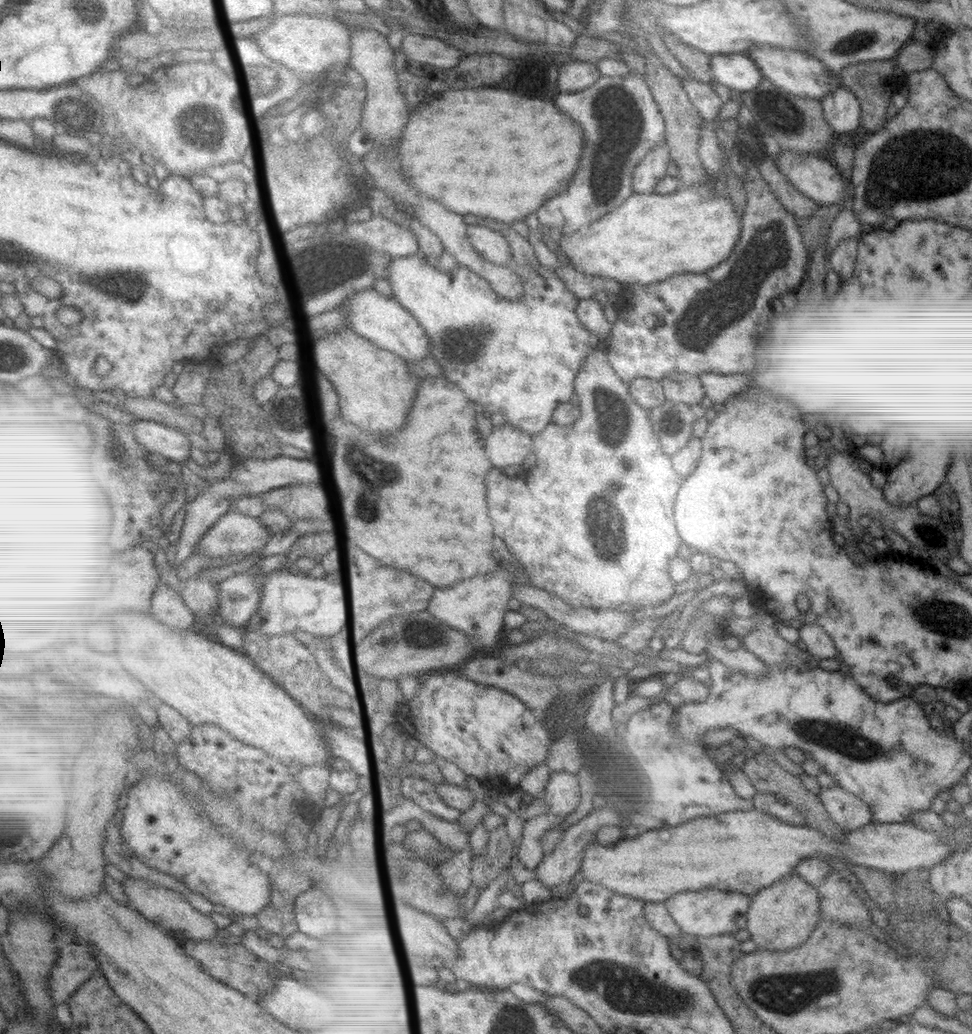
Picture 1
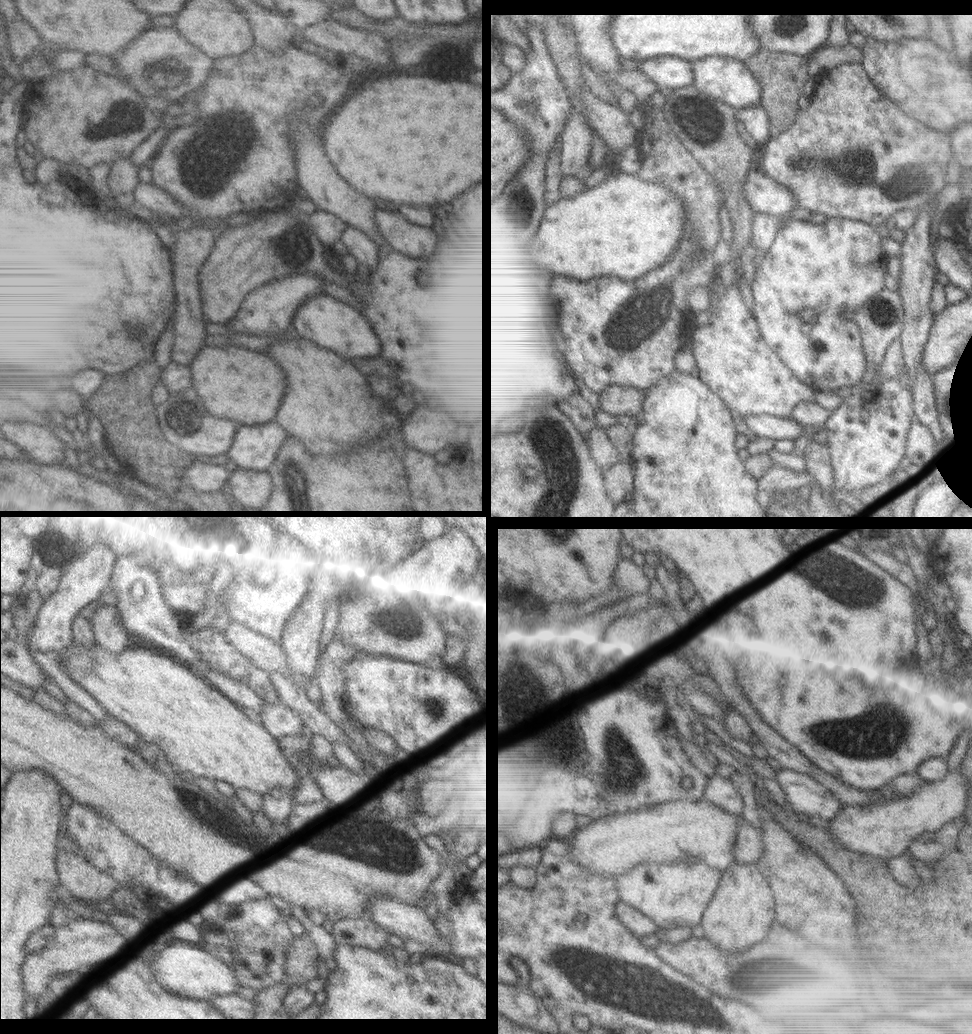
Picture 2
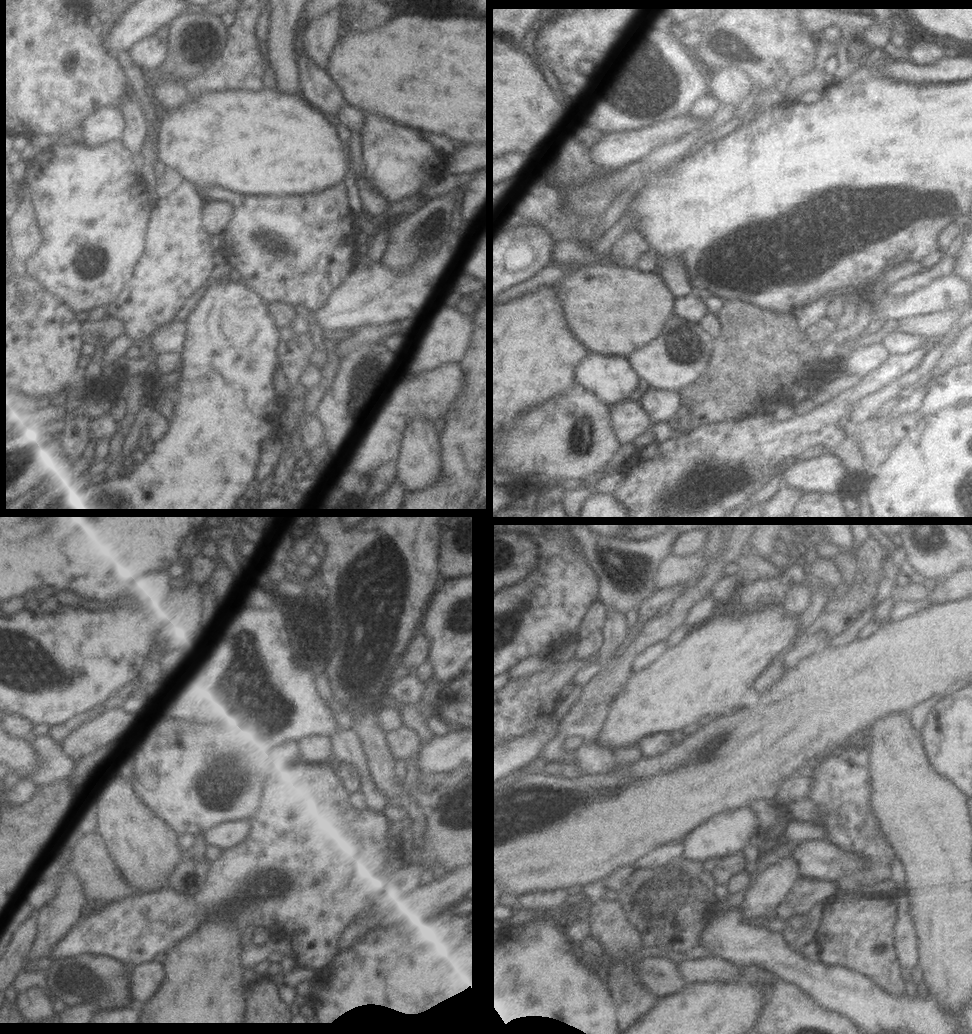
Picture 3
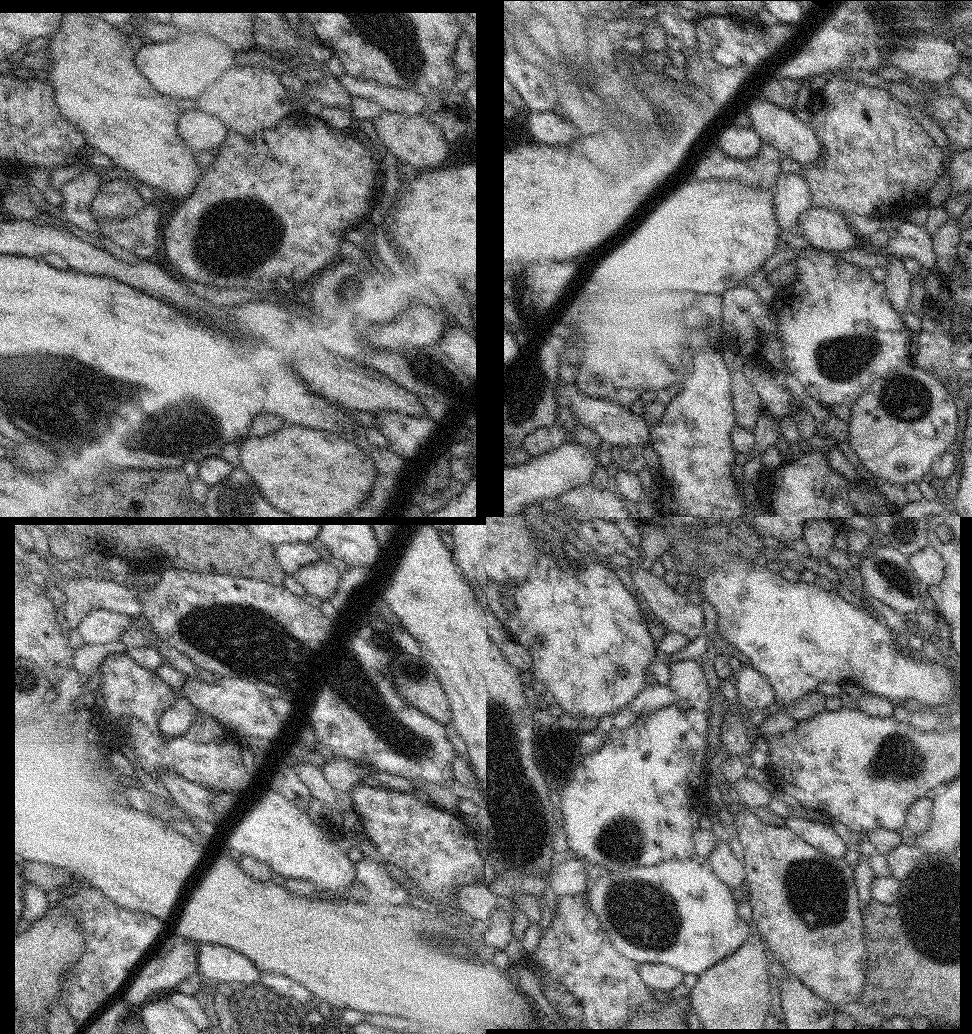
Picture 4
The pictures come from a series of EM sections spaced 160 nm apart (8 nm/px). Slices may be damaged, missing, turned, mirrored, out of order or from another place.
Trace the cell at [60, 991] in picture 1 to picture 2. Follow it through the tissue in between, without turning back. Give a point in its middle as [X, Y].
[75, 948]

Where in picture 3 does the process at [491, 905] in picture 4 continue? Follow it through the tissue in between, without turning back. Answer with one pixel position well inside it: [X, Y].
[445, 753]

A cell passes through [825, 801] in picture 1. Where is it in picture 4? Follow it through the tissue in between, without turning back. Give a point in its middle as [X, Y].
[821, 837]

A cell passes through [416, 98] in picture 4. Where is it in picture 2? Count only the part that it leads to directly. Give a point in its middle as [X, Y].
[301, 12]

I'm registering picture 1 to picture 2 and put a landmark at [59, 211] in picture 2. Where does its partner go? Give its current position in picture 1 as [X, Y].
[177, 207]

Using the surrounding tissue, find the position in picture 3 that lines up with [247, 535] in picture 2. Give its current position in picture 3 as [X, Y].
[641, 472]

